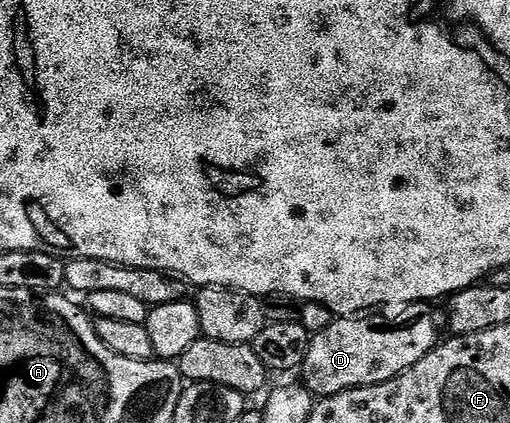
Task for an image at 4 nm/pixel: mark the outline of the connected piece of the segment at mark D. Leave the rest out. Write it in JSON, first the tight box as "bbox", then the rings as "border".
{"bbox":[302,303,442,398],"border":[[[428,303],[405,304],[396,321],[388,317],[372,317],[376,315],[337,316],[330,327],[311,334],[312,342],[302,366],[303,384],[321,398],[394,379],[440,344],[442,321],[436,318],[432,308]]]}

